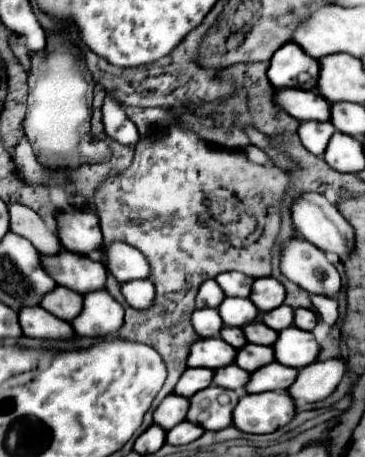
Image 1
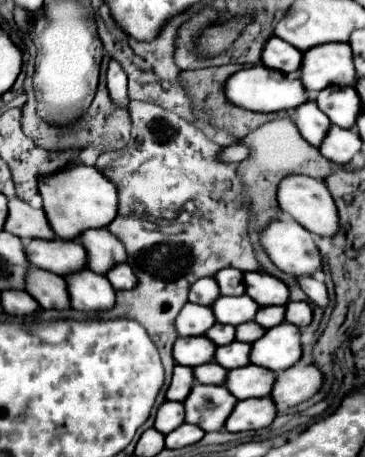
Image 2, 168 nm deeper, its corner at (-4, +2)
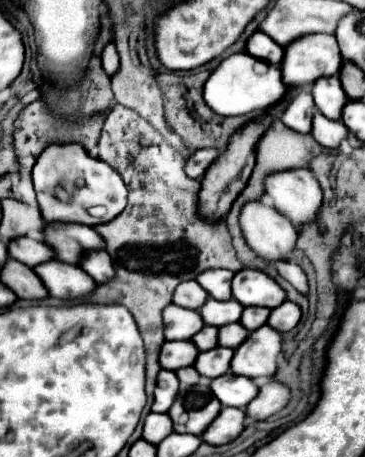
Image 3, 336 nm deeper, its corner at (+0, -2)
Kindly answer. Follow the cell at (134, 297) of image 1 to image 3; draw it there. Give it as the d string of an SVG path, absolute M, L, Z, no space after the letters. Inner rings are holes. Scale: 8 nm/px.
M99 251L99 253L87 253L87 257L83 257L83 265L81 269L85 269L99 285L103 285L103 281L111 281L113 279L113 265L111 265L111 257L107 257L107 251Z

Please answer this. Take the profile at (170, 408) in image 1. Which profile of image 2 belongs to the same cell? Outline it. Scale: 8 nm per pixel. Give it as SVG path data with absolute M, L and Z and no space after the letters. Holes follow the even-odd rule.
M165 401L155 417L155 429L163 435L171 433L173 429L177 429L183 423L183 405L175 403L175 401Z

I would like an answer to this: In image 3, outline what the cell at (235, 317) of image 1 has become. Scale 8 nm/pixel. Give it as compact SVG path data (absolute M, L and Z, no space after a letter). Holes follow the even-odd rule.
M209 299L203 307L201 307L201 317L207 325L215 325L215 327L223 327L229 323L237 323L241 313L243 313L243 305L239 305L239 301L229 299L229 301L215 301Z

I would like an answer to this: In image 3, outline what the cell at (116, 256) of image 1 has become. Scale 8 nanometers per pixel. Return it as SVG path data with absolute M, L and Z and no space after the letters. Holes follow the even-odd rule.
M47 223L45 243L51 245L59 261L79 265L81 259L91 251L103 251L103 237L95 233L89 225L69 225L69 223Z

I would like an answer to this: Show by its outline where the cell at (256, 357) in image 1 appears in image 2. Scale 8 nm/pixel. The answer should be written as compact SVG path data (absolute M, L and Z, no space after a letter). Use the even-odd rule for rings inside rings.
M233 341L229 345L217 347L213 361L225 369L235 369L235 367L245 367L247 363L247 351L251 351L251 345L241 343L241 341Z

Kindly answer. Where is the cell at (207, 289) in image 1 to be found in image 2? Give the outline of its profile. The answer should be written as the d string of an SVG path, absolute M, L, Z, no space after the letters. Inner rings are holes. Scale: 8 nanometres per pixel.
M213 277L199 279L189 289L189 301L197 303L197 305L211 306L217 301L219 295L221 295L219 293L219 285L215 283Z

